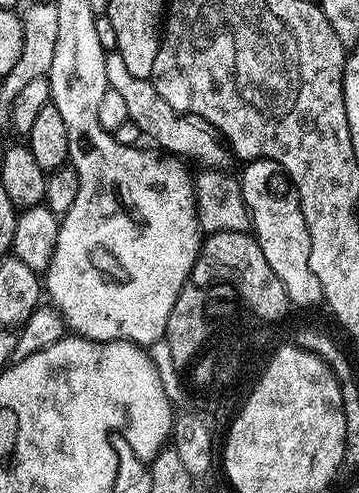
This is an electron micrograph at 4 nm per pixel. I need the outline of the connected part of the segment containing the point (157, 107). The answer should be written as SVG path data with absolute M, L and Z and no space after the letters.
M117 51L107 53L106 73L109 88L117 91L121 99L125 99L128 120L137 124L142 136L146 138L148 136L163 147L164 152L172 156L187 155L191 159L199 159L202 161L200 164L206 168L224 168L226 166L229 151L220 141L218 134L199 117L173 111L173 107L170 107L161 95L157 95L154 82L149 79L139 80L130 74Z

